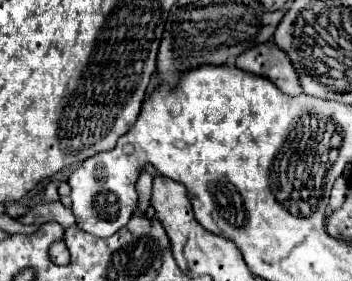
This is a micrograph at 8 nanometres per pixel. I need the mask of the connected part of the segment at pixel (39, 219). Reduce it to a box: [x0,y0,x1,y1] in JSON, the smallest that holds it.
[17,191,75,229]

